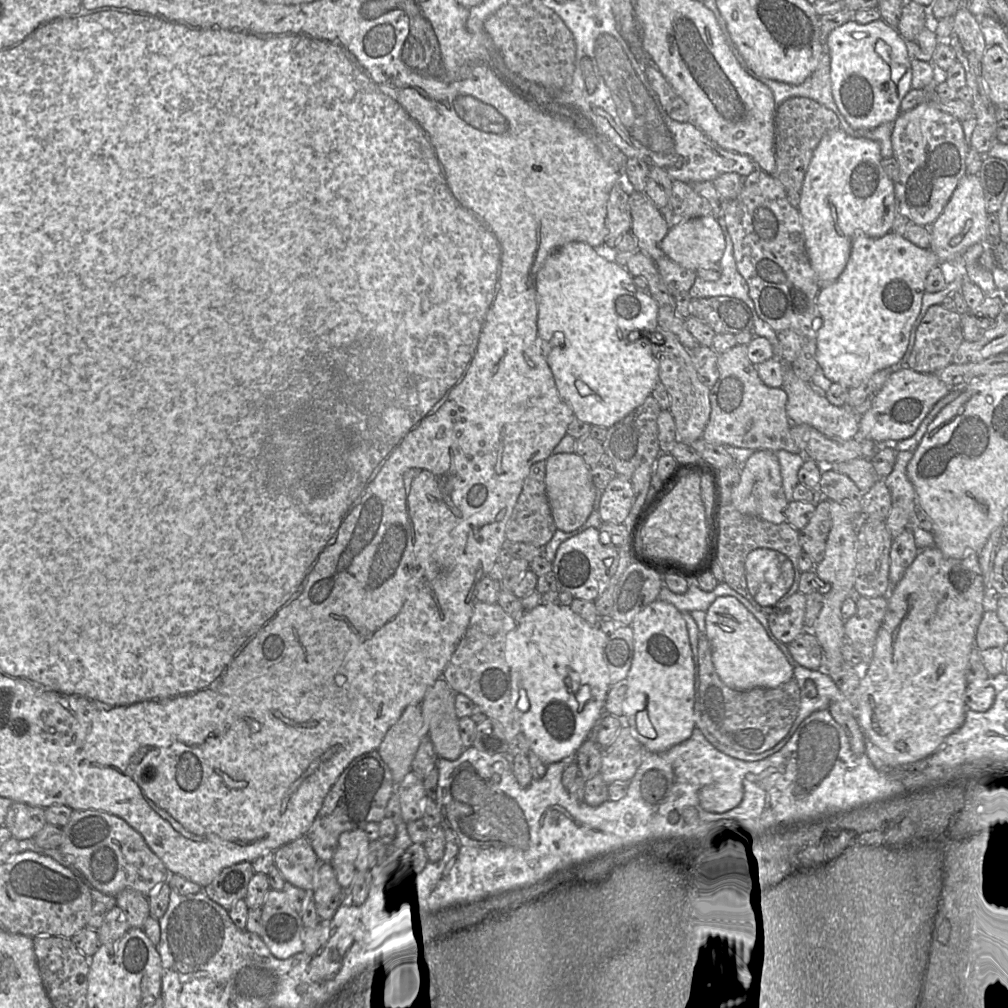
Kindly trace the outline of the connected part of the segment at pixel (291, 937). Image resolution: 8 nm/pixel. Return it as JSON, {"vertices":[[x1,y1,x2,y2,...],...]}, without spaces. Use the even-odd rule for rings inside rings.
{"vertices":[[270,889,261,909,261,939,270,952,278,959,287,959,302,951,304,925,286,894]]}

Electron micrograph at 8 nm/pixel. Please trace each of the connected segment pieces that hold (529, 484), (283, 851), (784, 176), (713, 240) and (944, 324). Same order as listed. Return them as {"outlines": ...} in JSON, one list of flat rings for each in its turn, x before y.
{"outlines":[[[546,460,534,463,506,527,506,541,523,542,543,548,553,537,556,526,552,517,545,484]],[[306,836,297,838,274,852,274,865,284,880,308,893,315,888,320,862]],[[791,97,782,102,775,117,776,168,771,174,787,190,801,191,813,153,821,139,830,131,841,128,836,114,807,97]],[[713,215,693,218,671,227,661,242,661,249,672,261,696,271,705,265,719,263,725,250,725,235]],[[932,305,917,328,914,346,906,367,919,373,934,374,952,363,953,355,963,340,961,316,941,305]]]}

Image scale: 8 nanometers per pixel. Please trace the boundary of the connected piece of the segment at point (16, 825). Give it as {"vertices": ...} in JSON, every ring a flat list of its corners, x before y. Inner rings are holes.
{"vertices":[[21,802,12,803,4,823,19,841,34,837,46,824,44,807]]}

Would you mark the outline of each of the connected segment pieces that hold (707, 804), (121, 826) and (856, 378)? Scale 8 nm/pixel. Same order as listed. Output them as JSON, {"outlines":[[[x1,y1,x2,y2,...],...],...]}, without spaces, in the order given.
{"outlines":[[[720,778,700,790,702,807,716,813,727,812,736,807,743,797,740,778]],[[75,809,62,829,63,841,58,849,81,872,89,887,102,893,115,897,120,891,131,888,148,896,160,884,167,883,171,875,142,835,116,815]],[[889,232,872,238,856,235,845,269,836,281,820,289,816,305,821,326,816,333,816,361,832,383,858,387,873,373,897,365,904,356,912,326,921,310,928,273,942,262,929,249,921,249,905,237]]]}

